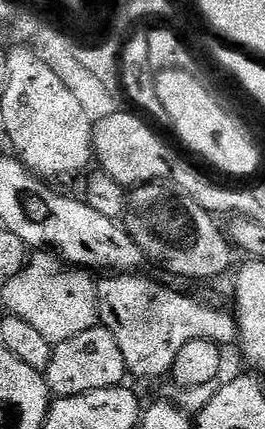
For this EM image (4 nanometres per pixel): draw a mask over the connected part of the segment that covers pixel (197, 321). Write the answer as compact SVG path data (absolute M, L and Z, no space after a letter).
M111 274L97 284L99 324L117 338L117 346L121 346L121 354L125 354L127 371L132 377L140 376L143 380L166 377L173 362L177 362L177 354L194 340L208 340L226 346L240 339L236 317L230 311L218 312L143 275Z

